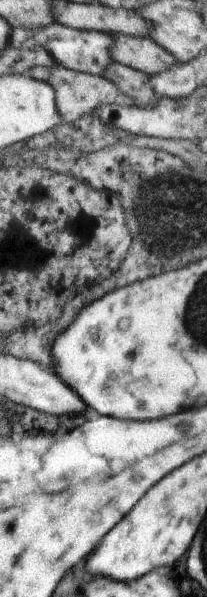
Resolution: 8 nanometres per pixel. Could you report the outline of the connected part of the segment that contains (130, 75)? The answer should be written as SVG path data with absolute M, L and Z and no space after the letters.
M113 62L105 75L136 102L140 108L154 108L160 96L150 84L150 75L129 66Z

